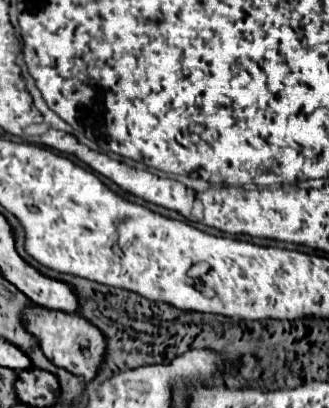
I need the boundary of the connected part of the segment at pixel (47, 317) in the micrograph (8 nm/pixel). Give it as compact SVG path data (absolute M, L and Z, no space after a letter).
M31 308L25 310L25 324L29 332L37 336L45 356L49 356L49 360L59 368L69 370L85 382L91 382L97 376L97 370L101 370L107 354L107 340L99 328L89 324L89 320L81 316L69 316L65 312L49 312L47 308Z

